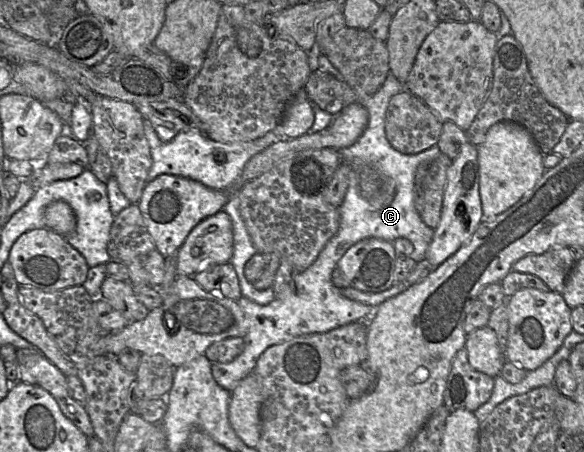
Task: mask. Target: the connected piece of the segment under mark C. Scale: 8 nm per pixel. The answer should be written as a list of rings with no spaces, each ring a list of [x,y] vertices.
[[[316,48],[313,53],[313,69],[323,69],[332,74],[339,81],[343,82],[344,106],[352,103],[362,104],[368,111],[368,125],[359,139],[350,147],[338,150],[342,163],[350,166],[348,189],[342,205],[339,207],[340,224],[337,233],[327,242],[316,260],[304,271],[296,274],[294,279],[293,292],[285,299],[274,299],[267,305],[260,305],[256,302],[241,297],[237,302],[242,308],[247,320],[248,332],[243,338],[245,347],[243,352],[233,361],[228,363],[212,363],[212,375],[216,382],[228,391],[232,391],[238,383],[246,376],[254,372],[257,361],[261,354],[270,346],[289,341],[295,337],[313,333],[326,333],[338,327],[347,325],[359,320],[368,320],[374,314],[375,307],[348,299],[340,293],[331,281],[331,275],[336,268],[338,261],[346,251],[364,239],[379,238],[385,241],[394,242],[397,238],[406,238],[414,246],[410,258],[416,262],[425,258],[426,250],[432,241],[434,230],[428,227],[422,220],[414,205],[415,173],[417,167],[423,162],[433,161],[439,154],[440,148],[435,144],[429,149],[417,154],[403,154],[395,150],[386,138],[385,121],[386,111],[390,99],[403,91],[402,84],[391,72],[387,75],[382,87],[368,98],[359,98],[356,93],[345,82],[343,75],[332,65],[327,55]]]

